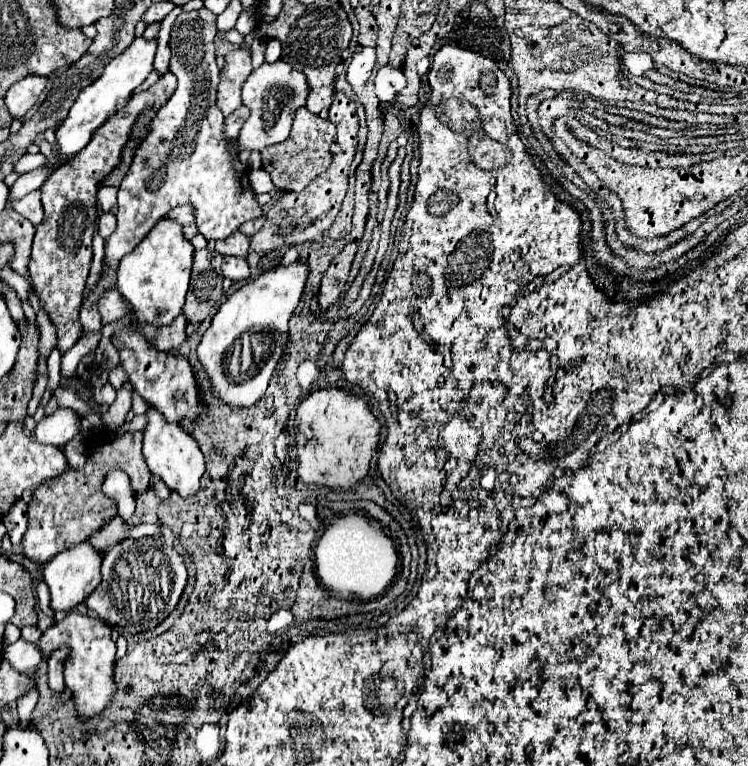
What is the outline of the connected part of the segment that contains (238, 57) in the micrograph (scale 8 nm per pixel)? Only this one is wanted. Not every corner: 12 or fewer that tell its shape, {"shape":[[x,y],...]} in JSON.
{"shape":[[243,48],[225,56],[217,106],[229,116],[241,106],[241,86],[251,74]]}

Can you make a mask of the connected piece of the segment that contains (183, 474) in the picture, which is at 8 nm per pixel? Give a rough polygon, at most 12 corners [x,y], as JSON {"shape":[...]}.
{"shape":[[147,410],[143,458],[183,498],[199,490],[205,460],[179,424]]}

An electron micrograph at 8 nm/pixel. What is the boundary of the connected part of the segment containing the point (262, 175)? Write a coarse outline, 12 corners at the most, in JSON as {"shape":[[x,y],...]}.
{"shape":[[263,168],[249,172],[255,194],[275,189],[269,173]]}

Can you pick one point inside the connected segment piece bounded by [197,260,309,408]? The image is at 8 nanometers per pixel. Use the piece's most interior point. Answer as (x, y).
(260, 310)

